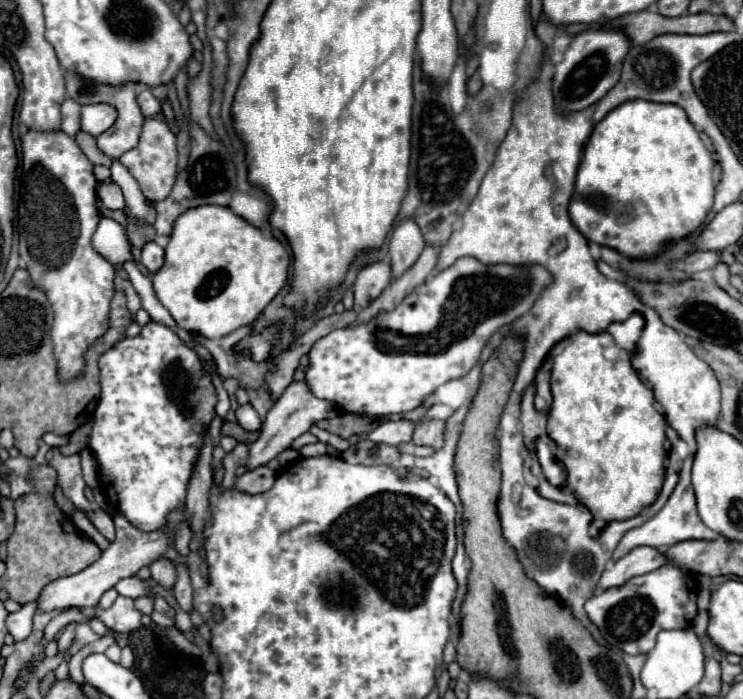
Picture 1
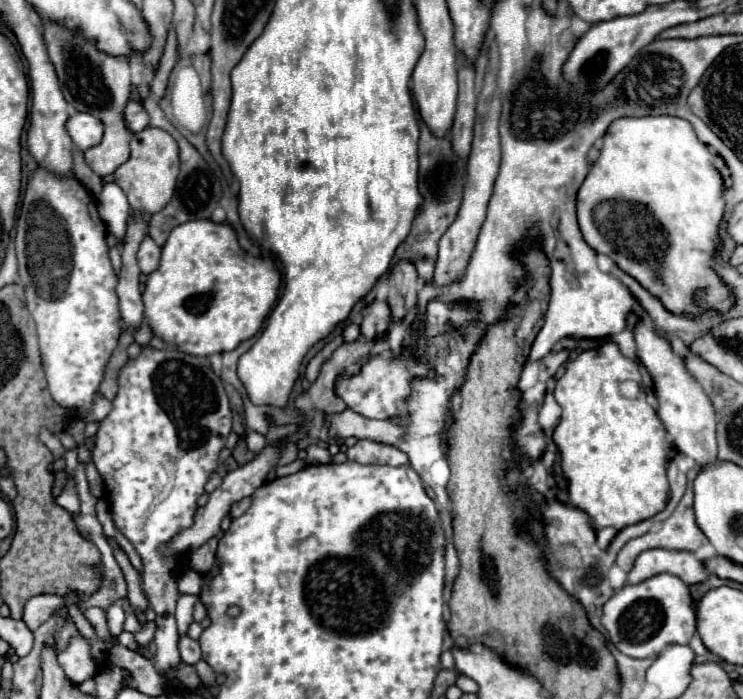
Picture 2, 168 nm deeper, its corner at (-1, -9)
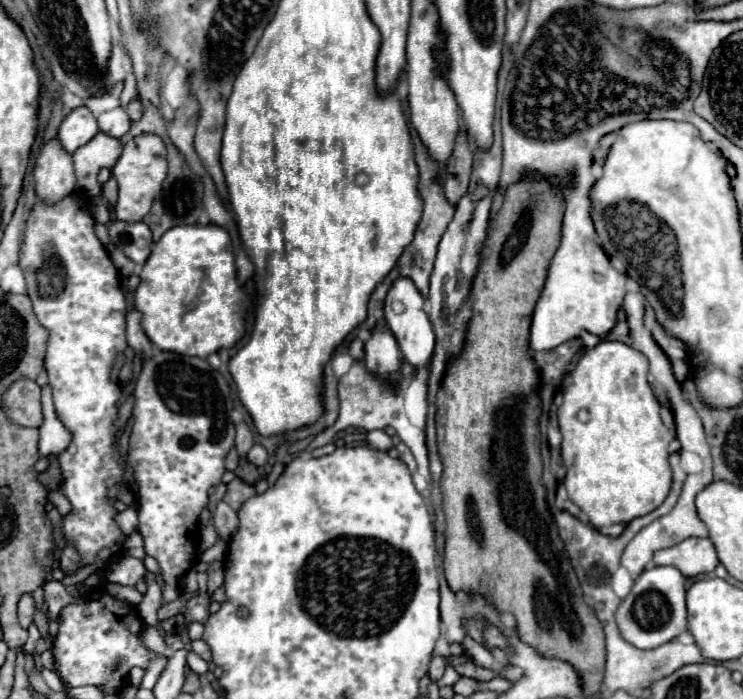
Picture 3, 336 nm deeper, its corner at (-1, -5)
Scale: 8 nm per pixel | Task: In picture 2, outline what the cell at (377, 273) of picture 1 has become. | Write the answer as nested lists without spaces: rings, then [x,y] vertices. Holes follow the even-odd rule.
[[[372,302],[368,306],[368,314],[362,320],[362,336],[366,340],[380,340],[388,334],[388,326],[390,326],[390,308],[386,302]]]

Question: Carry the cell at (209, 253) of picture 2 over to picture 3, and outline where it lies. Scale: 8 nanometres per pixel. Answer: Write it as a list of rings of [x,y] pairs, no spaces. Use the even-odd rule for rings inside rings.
[[[184,224],[170,228],[152,248],[150,258],[140,274],[140,284],[134,294],[134,306],[142,312],[142,328],[146,336],[160,348],[168,352],[188,354],[206,358],[220,348],[232,348],[246,332],[246,316],[240,316],[240,302],[244,298],[244,288],[238,282],[236,262],[232,254],[232,242],[228,230],[216,224],[198,226]]]

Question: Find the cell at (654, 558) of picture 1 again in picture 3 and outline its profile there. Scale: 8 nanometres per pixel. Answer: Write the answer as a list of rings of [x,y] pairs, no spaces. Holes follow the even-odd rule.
[[[688,538],[676,546],[658,550],[652,558],[654,566],[674,566],[684,576],[694,578],[710,574],[718,566],[716,548],[710,538]]]

